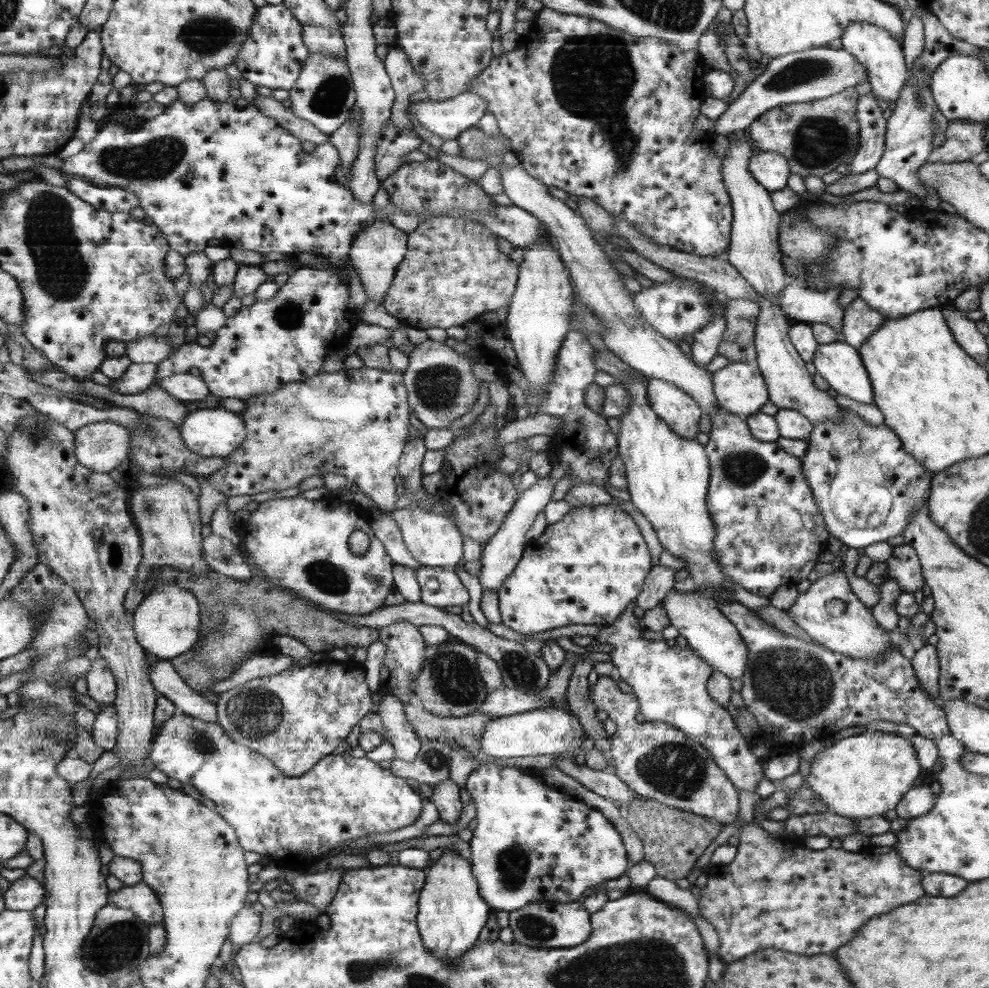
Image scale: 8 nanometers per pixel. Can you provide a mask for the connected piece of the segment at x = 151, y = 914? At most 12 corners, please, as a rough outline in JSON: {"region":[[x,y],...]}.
{"region":[[144,882],[111,892],[112,904],[147,925],[163,922],[158,896]]}

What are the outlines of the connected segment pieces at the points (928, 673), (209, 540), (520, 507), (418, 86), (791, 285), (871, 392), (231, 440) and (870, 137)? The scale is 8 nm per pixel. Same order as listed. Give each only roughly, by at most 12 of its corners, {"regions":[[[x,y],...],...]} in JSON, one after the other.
{"regions":[[[920,645],[911,663],[921,685],[940,703],[937,648]],[[204,536],[203,559],[237,581],[253,575],[239,547]],[[540,477],[520,493],[482,549],[481,586],[497,592],[526,552],[528,530],[552,500]],[[394,43],[383,62],[395,92],[391,122],[413,130],[412,94],[425,90],[406,52]],[[787,275],[777,302],[794,323],[840,335],[843,289],[815,291]],[[819,345],[813,363],[838,395],[875,403],[856,347]],[[193,408],[180,429],[188,449],[226,458],[246,441],[238,413]],[[872,92],[859,97],[859,152],[850,174],[874,170],[887,119]]]}

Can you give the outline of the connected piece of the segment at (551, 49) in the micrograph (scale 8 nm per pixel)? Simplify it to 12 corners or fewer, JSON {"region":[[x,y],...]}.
{"region":[[537,12],[467,90],[519,164],[725,257],[698,51]]}

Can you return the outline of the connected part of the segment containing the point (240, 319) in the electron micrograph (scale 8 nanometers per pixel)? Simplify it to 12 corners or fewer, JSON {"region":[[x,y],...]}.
{"region":[[299,266],[272,300],[183,344],[154,385],[201,371],[240,401],[320,374],[354,328],[348,288]]}

